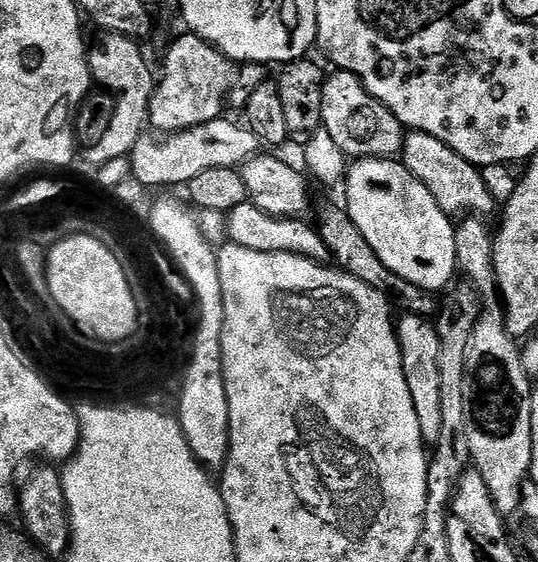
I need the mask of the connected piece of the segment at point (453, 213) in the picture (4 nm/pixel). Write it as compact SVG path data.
M409 131L405 136L405 144L399 157L405 168L413 174L427 190L431 197L450 217L489 217L493 210L498 210L499 203L493 200L493 191L485 184L482 168L476 167L471 161L459 157L455 149L443 145L435 137L422 131Z

